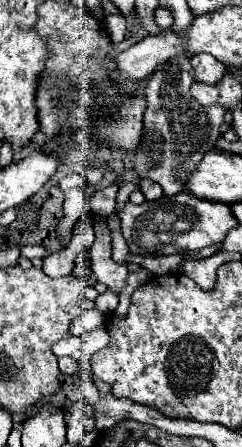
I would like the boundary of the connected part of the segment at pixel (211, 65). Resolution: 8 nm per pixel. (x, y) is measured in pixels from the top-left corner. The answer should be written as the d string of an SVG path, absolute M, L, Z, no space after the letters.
M208 53L192 55L190 61L192 61L192 77L196 77L198 83L214 85L216 81L220 81L224 77L226 67Z

